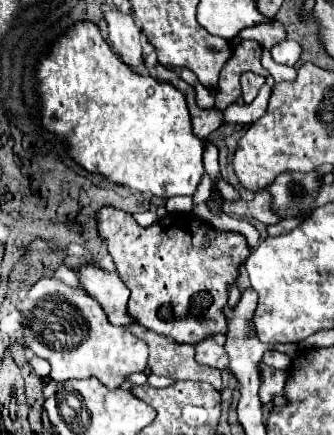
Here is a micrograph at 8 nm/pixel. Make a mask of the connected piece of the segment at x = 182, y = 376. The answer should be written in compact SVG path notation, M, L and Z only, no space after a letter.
M127 326L137 338L145 340L149 346L149 370L157 376L167 376L173 380L199 380L211 384L215 390L221 390L221 370L211 366L201 366L195 362L195 346L179 344L161 334L153 334L143 326Z

